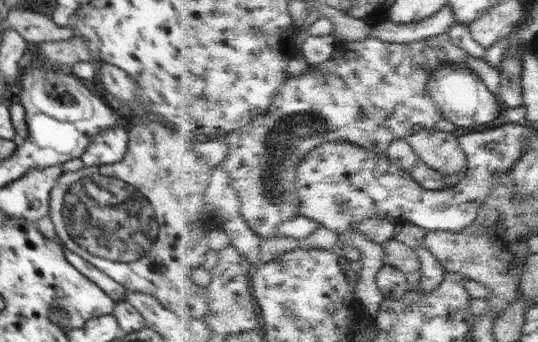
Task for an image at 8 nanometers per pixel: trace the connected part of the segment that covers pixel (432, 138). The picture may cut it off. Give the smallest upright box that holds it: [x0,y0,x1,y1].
[407,128,468,177]

